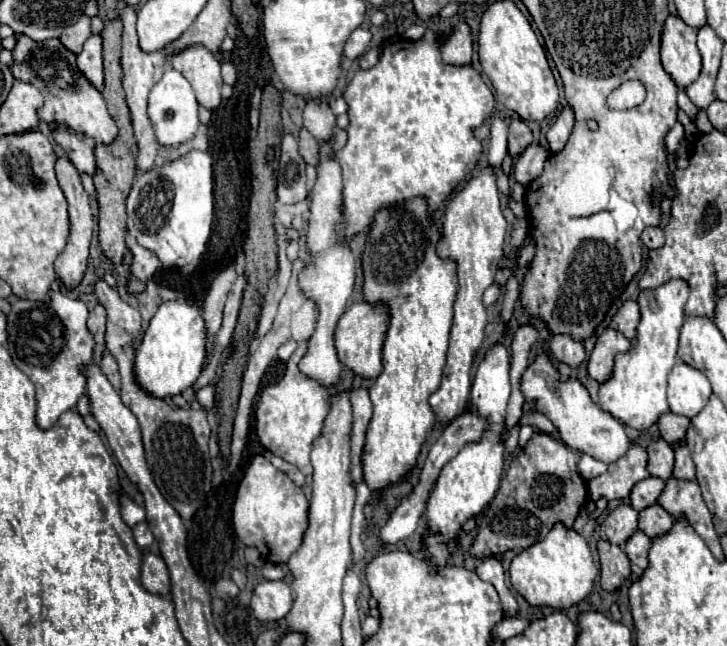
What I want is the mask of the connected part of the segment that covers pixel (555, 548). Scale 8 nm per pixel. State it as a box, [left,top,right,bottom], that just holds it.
[508,522,598,610]

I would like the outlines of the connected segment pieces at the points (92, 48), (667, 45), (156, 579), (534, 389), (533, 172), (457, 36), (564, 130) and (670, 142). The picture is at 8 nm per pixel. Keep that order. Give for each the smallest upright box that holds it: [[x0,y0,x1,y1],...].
[[78,34,104,88],[662,16,700,88],[142,554,170,596],[520,350,630,464],[512,144,550,186],[442,24,472,64],[546,108,572,152],[664,122,684,154]]

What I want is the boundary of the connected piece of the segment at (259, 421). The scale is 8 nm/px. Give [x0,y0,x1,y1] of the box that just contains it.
[256,342,330,474]

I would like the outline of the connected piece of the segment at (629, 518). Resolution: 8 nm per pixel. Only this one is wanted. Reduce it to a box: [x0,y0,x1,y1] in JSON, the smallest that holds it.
[600,504,638,546]

